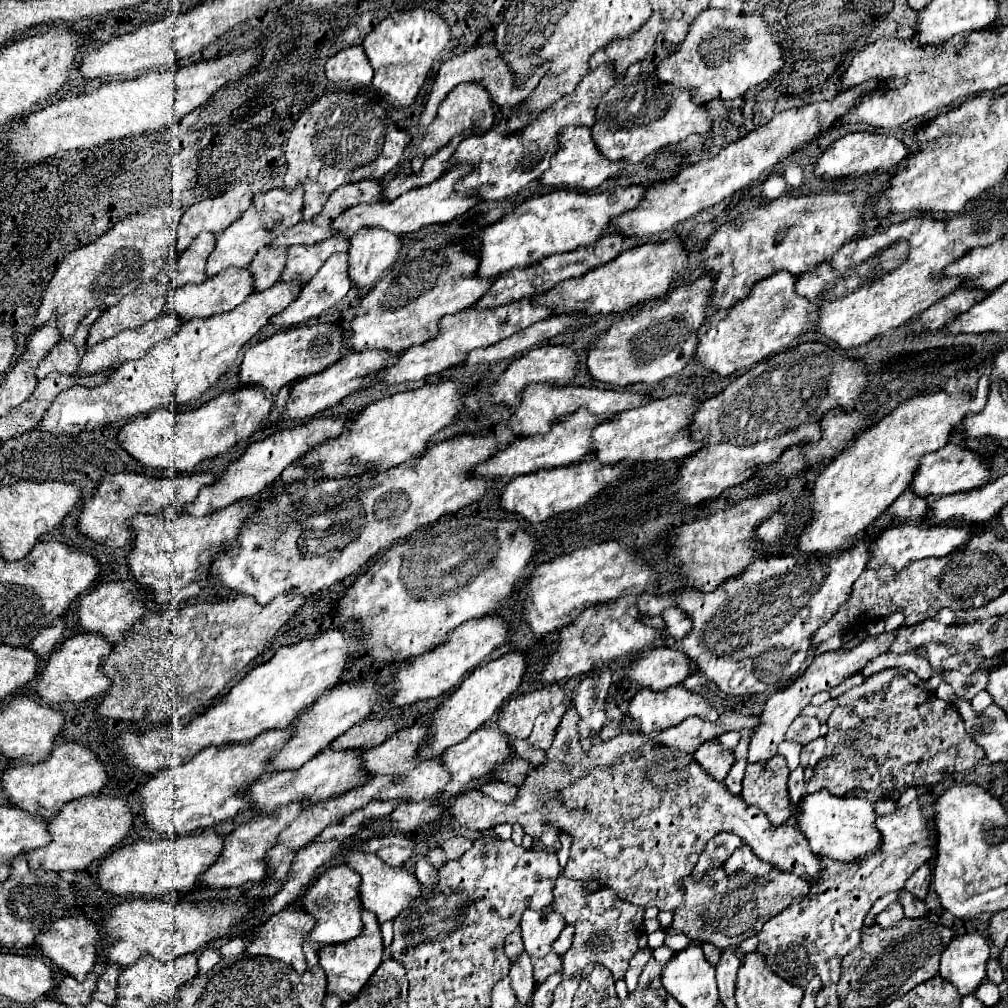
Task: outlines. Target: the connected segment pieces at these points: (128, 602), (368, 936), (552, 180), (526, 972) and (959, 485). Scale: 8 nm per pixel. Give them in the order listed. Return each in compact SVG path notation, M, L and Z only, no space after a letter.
M110 582L82 596L78 606L78 624L94 634L106 636L112 644L122 641L122 632L128 632L144 614L144 592L136 590L134 582Z
M362 910L362 920L364 920L364 930L360 932L360 936L356 936L354 940L348 940L346 944L322 946L318 952L320 966L324 968L324 974L326 974L326 992L338 996L342 1002L352 1002L358 996L358 992L364 988L364 984L368 982L372 972L382 962L384 942L382 942L380 924L376 920L376 916L366 910Z
M568 126L562 136L560 136L560 150L552 156L550 168L544 172L542 182L548 186L564 186L564 188L582 188L582 190L594 190L598 188L604 180L614 176L620 168L624 168L624 162L612 162L606 160L598 152L598 146L594 144L592 138L592 128L590 126Z
M522 952L510 966L510 980L512 980L512 988L516 990L518 1000L528 1002L532 992L534 992L534 966L530 956L526 956L526 952Z
M948 442L938 452L930 456L922 456L920 466L918 466L918 476L914 476L914 484L910 484L910 488L914 490L914 494L922 498L924 496L946 496L946 494L956 494L956 492L978 488L982 484L988 484L988 480L990 480L990 468L980 456Z

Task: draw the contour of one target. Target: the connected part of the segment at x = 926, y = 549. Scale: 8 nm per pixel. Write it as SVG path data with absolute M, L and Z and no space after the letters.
M912 522L894 526L894 528L886 528L882 534L878 534L878 538L872 542L872 558L868 560L868 568L878 570L882 566L890 566L894 570L902 570L904 566L908 566L914 560L920 558L930 558L930 556L946 556L952 550L956 550L958 546L966 544L970 538L970 530L968 528L958 528L958 526L930 526L930 528L922 528L916 526Z

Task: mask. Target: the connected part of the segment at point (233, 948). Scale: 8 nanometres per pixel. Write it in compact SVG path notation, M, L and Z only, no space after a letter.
M242 936L232 938L232 940L226 942L224 946L220 946L218 952L222 954L222 958L230 958L230 956L238 956L238 954L242 954L242 952L244 952L244 938L242 938Z

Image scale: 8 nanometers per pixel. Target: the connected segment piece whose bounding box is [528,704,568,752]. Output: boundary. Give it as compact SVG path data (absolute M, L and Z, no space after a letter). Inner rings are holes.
M560 704L558 708L554 708L554 710L538 716L536 724L534 724L534 730L532 730L530 738L528 738L530 746L546 752L552 746L552 740L554 740L554 736L558 732L558 726L560 726L566 710L568 710L568 706Z

